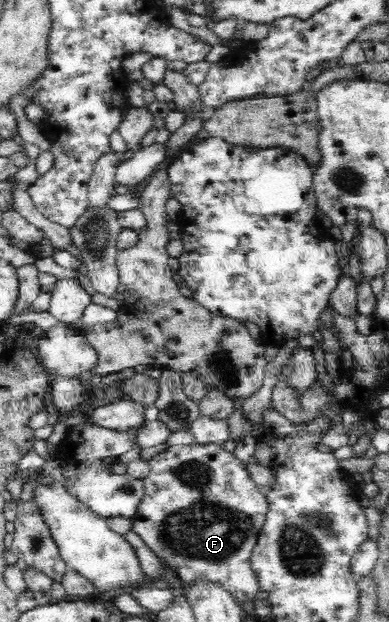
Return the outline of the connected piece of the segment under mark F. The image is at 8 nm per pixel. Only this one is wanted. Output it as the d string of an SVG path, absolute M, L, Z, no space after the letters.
M191 444L190 446L178 445L167 448L165 452L157 454L154 458L148 460L151 470L149 476L146 476L142 482L144 485L144 494L141 502L138 504L135 518L132 520L131 530L138 534L145 544L166 564L172 576L180 581L180 591L185 595L185 586L197 580L211 580L215 584L220 584L227 592L234 597L237 604L243 604L247 600L255 601L257 592L261 591L261 587L257 584L257 575L251 567L251 556L255 544L257 544L258 533L261 532L263 522L265 522L266 512L269 512L269 502L266 502L265 493L259 490L258 484L251 479L245 462L236 458L233 452L228 451L219 444Z

